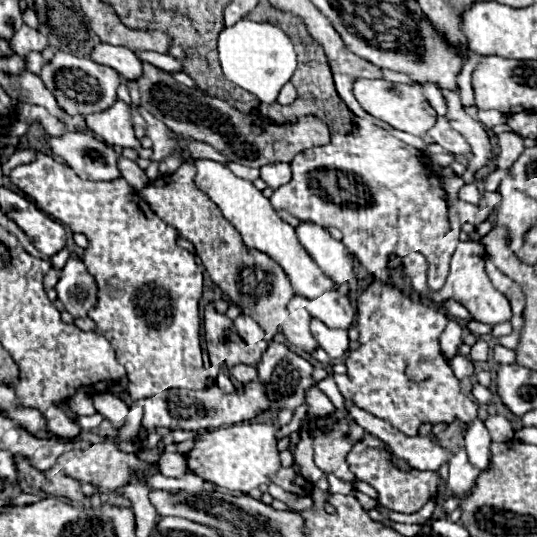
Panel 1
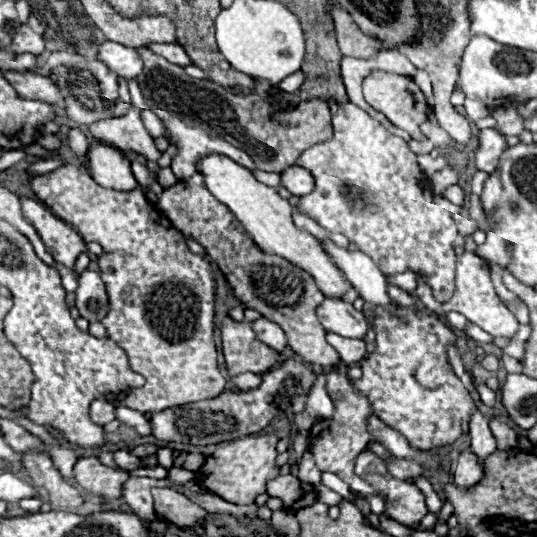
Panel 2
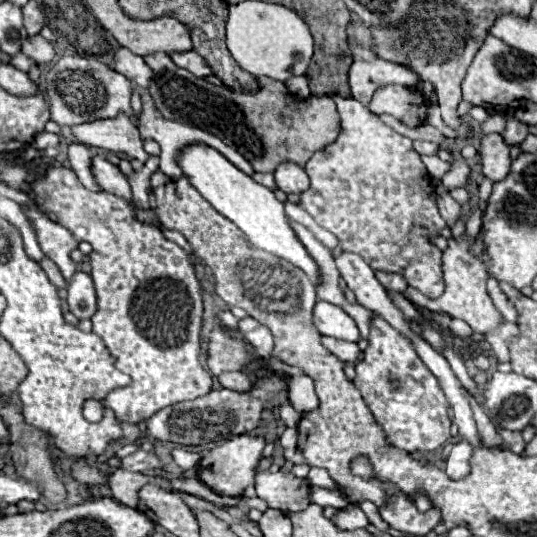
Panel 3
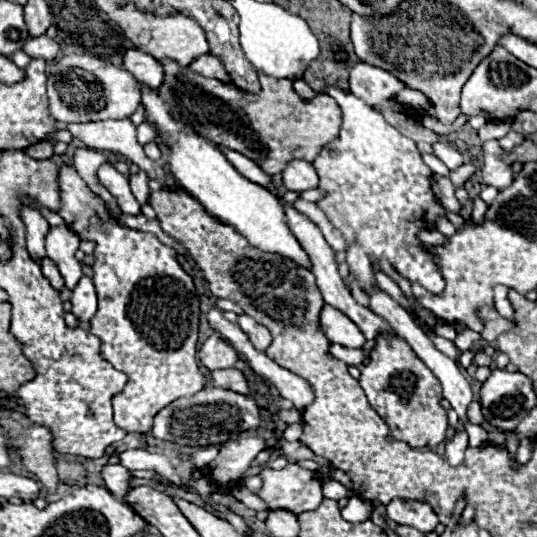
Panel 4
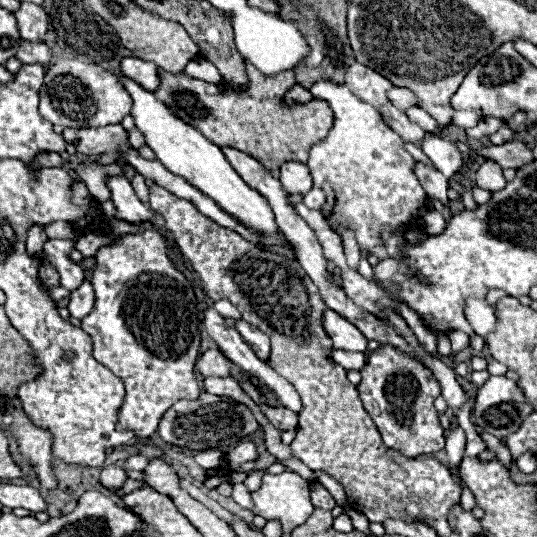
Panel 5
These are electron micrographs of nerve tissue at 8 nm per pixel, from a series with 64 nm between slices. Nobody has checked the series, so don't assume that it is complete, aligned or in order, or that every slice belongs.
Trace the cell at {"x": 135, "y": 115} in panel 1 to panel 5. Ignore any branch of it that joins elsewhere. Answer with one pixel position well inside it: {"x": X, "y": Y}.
{"x": 75, "y": 94}

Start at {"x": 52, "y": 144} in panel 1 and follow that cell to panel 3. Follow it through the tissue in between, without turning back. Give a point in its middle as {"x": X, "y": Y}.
{"x": 109, "y": 179}

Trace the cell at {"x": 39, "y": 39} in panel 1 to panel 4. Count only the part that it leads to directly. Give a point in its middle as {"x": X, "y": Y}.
{"x": 43, "y": 47}

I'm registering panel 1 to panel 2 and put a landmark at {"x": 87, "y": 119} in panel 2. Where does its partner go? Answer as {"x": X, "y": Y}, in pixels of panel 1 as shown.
{"x": 70, "y": 115}

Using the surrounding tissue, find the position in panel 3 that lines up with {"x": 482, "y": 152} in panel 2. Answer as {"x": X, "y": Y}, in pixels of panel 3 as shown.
{"x": 491, "y": 155}

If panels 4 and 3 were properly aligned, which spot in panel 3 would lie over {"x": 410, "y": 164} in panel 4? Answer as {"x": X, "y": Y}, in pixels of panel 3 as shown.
{"x": 404, "y": 165}

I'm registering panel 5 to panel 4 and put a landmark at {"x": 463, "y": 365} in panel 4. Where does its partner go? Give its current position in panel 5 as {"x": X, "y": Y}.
{"x": 461, "y": 368}

